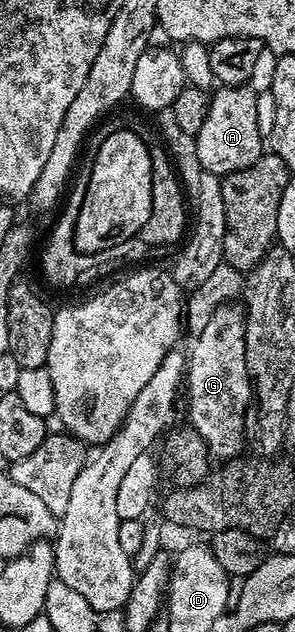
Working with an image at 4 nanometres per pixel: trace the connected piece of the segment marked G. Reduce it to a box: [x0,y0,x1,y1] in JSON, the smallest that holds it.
[183,302,251,462]

